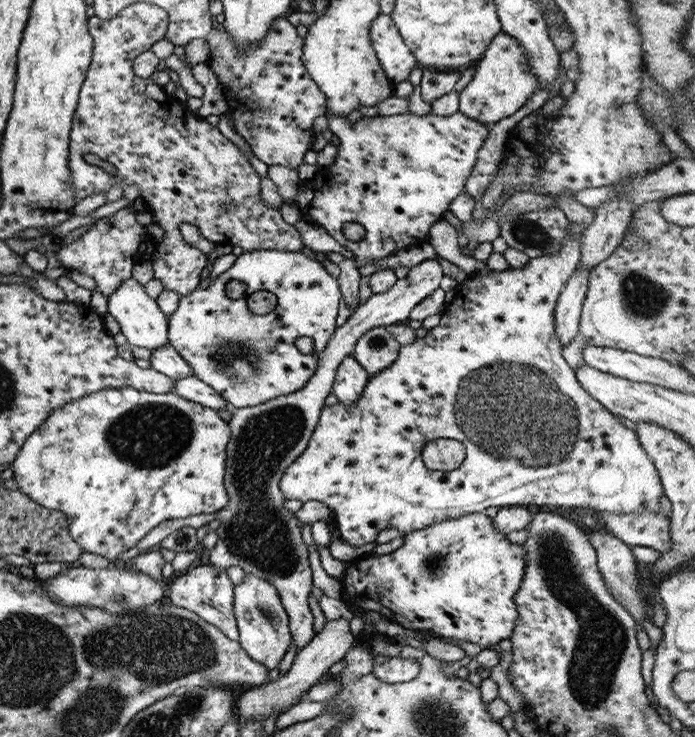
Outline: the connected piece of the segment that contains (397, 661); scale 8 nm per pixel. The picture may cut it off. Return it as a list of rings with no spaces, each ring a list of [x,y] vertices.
[[[376,656],[372,660],[373,675],[385,684],[409,682],[417,676],[419,667],[414,658]]]

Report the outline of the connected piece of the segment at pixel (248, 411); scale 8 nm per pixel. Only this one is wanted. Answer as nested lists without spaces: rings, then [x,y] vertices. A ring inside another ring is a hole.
[[[426,259],[417,265],[408,268],[406,276],[396,279],[389,290],[381,294],[372,294],[366,301],[362,301],[347,317],[345,322],[336,328],[333,336],[320,353],[316,354],[317,364],[313,376],[309,378],[303,388],[268,400],[257,406],[247,406],[230,410],[230,418],[226,422],[229,427],[229,440],[227,441],[225,472],[223,486],[227,495],[227,502],[215,513],[218,521],[216,528],[217,540],[209,552],[209,565],[217,569],[227,569],[237,566],[246,574],[251,574],[273,585],[281,602],[281,607],[288,617],[288,629],[292,636],[291,646],[297,647],[297,652],[312,639],[311,629],[313,616],[307,605],[307,596],[312,589],[312,574],[307,561],[307,546],[300,536],[300,522],[291,511],[283,508],[284,496],[279,490],[279,479],[284,470],[305,450],[311,433],[315,430],[323,400],[332,390],[335,373],[344,357],[352,354],[353,347],[359,337],[376,326],[389,326],[399,324],[409,316],[411,309],[431,294],[439,285],[442,277],[441,266],[436,259]]]

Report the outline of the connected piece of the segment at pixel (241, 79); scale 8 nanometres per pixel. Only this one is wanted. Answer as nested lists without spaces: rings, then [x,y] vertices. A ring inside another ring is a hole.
[[[286,16],[275,18],[267,29],[267,34],[251,47],[247,54],[241,54],[230,39],[228,32],[211,27],[204,36],[209,45],[209,67],[217,78],[220,89],[225,94],[226,111],[233,129],[248,144],[252,154],[267,166],[279,165],[296,169],[302,164],[303,155],[310,149],[313,140],[311,132],[313,120],[326,112],[325,96],[307,75],[301,62],[303,37],[299,37],[295,26],[291,25]]]

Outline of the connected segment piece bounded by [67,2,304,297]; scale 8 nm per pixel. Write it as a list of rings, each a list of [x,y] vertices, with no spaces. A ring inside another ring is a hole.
[[[132,2],[111,20],[103,20],[95,15],[87,19],[87,30],[92,38],[92,56],[73,113],[67,168],[77,203],[95,193],[105,194],[114,184],[120,184],[122,189],[129,184],[137,186],[139,199],[145,202],[149,207],[147,211],[154,216],[154,223],[150,227],[154,232],[154,253],[147,258],[151,264],[152,278],[158,280],[163,289],[176,292],[182,297],[197,288],[200,283],[199,274],[207,264],[207,257],[183,241],[178,231],[181,222],[195,225],[205,240],[239,246],[244,251],[300,252],[304,246],[300,241],[300,232],[282,219],[279,209],[265,207],[259,199],[260,177],[247,161],[247,156],[223,137],[216,127],[207,124],[174,95],[166,94],[148,76],[139,78],[133,75],[132,60],[139,54],[147,54],[152,44],[164,38],[167,23],[165,10],[146,2]],[[85,154],[95,154],[97,158],[112,164],[116,168],[115,175],[109,175],[99,166],[87,163],[83,159]]]

